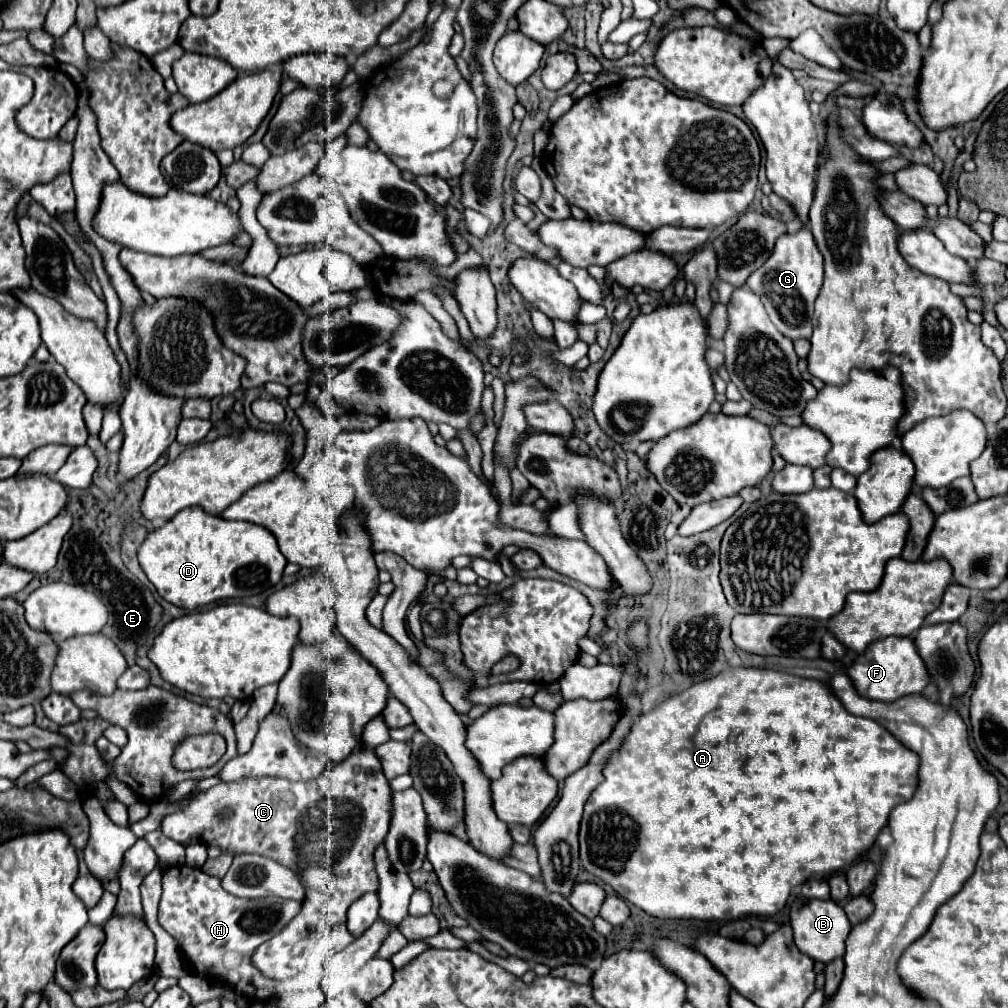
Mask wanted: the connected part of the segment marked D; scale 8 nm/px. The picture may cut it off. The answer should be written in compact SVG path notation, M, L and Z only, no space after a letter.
M183 509L171 521L151 531L137 555L147 579L157 587L159 595L165 601L177 607L197 609L219 599L249 597L279 583L287 559L283 557L283 553L279 553L277 547L279 545L275 541L275 535L261 525L249 521L225 521L221 517L211 517L209 513L203 513L203 509Z

